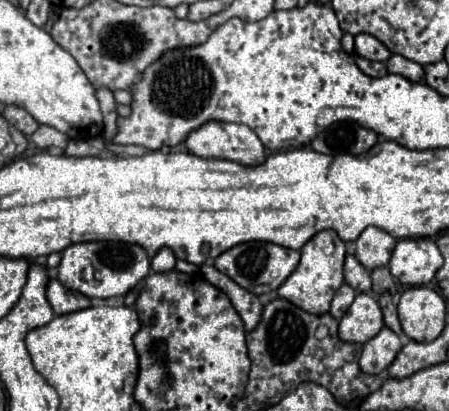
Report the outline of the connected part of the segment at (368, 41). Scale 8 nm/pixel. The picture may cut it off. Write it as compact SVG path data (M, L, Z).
M358 34L354 38L354 50L356 54L360 54L362 58L368 58L368 60L378 60L378 62L386 62L392 54L390 50L380 42L376 40L374 36L370 34Z

